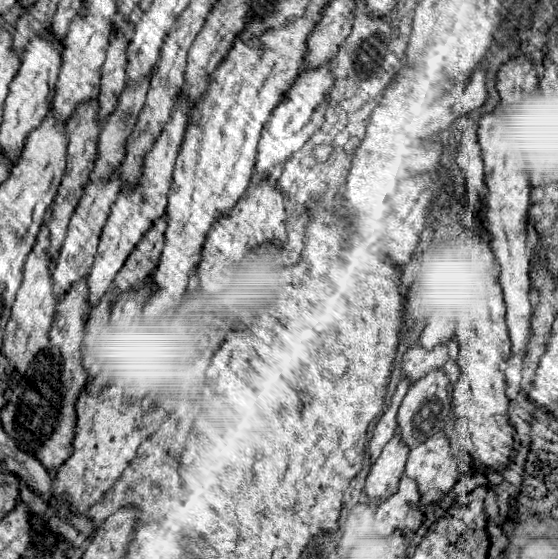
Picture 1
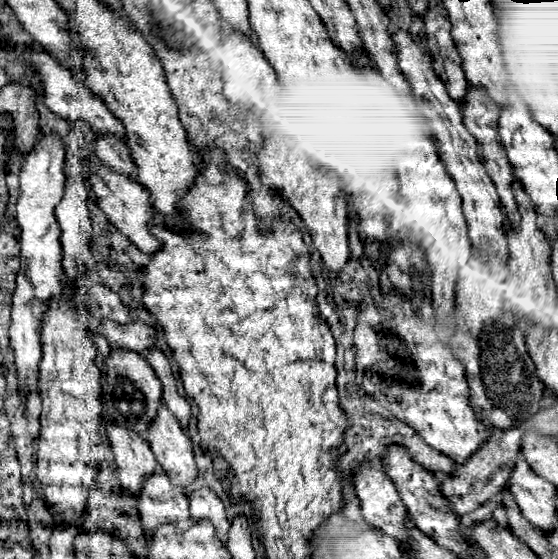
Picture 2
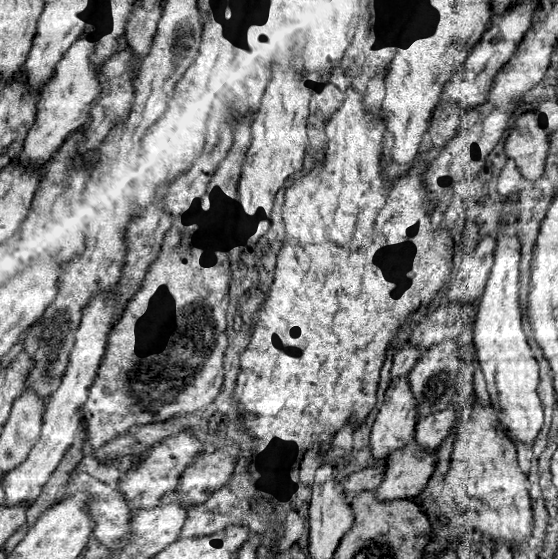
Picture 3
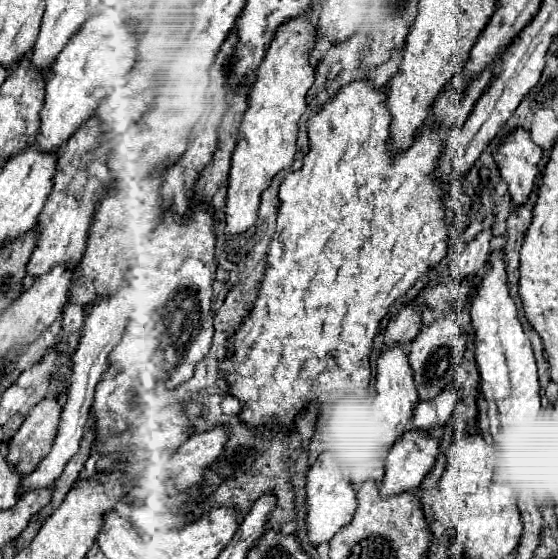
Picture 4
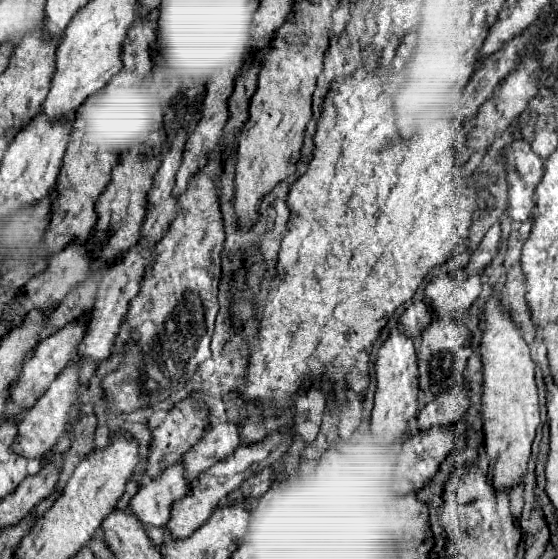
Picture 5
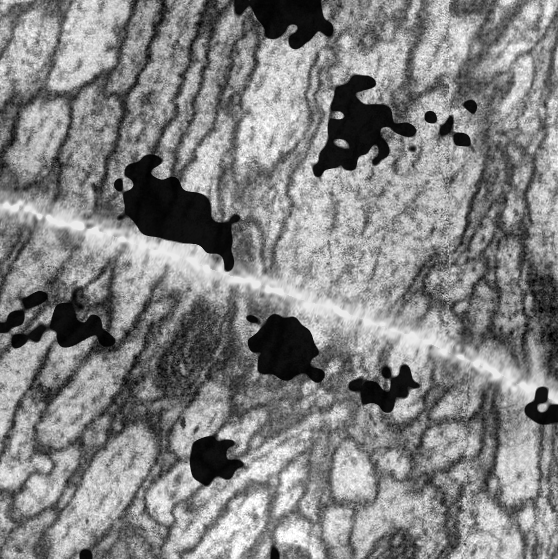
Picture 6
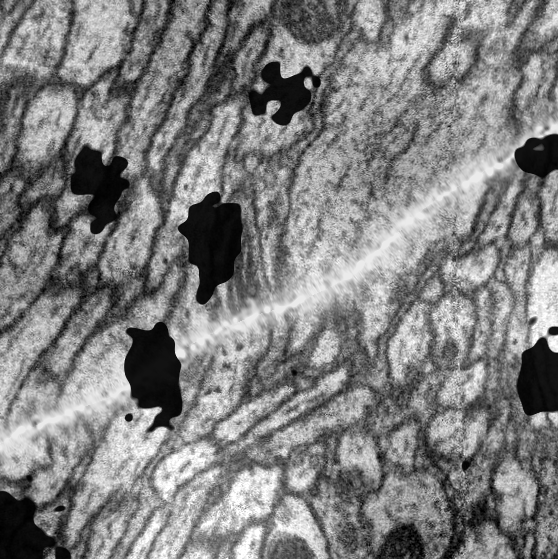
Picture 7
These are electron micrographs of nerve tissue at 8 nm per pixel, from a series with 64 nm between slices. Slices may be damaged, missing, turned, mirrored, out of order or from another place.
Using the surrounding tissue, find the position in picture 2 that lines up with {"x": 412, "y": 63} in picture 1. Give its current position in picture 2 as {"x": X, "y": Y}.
{"x": 129, "y": 37}

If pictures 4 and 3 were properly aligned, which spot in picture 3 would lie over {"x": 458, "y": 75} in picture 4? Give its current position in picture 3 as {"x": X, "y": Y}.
{"x": 460, "y": 76}

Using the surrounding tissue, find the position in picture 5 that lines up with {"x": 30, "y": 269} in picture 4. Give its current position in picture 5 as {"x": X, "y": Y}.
{"x": 30, "y": 260}

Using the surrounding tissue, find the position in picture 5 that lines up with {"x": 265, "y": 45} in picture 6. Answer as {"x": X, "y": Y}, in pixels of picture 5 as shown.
{"x": 274, "y": 48}

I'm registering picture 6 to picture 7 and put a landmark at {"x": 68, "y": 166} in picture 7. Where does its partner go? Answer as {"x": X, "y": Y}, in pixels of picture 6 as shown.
{"x": 74, "y": 156}

